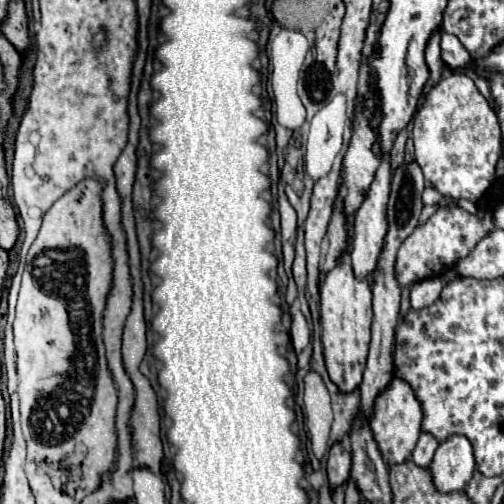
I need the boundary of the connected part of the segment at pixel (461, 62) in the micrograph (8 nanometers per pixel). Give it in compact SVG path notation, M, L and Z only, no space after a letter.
M442 31L440 47L442 47L442 59L450 67L464 67L466 63L470 63L470 55L466 53L466 49L462 49L462 43L458 41L458 37Z

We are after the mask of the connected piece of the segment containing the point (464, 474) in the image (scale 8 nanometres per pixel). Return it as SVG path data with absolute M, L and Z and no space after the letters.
M454 435L448 441L440 443L430 463L430 473L436 491L440 493L464 491L464 487L474 475L474 455L470 441L462 435Z

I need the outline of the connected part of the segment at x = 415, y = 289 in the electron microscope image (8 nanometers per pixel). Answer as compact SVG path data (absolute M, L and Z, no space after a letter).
M432 277L432 279L424 279L424 281L414 283L412 285L412 291L410 291L412 307L414 309L422 309L422 307L432 305L438 299L438 293L440 291L442 291L442 281L438 277Z

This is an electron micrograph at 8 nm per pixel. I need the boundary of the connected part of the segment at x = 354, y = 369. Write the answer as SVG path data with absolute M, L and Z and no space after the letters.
M350 263L336 265L324 279L320 289L320 325L324 361L332 383L342 393L352 393L362 383L366 369L366 357L370 347L370 323L372 323L372 291L368 281L358 281Z

